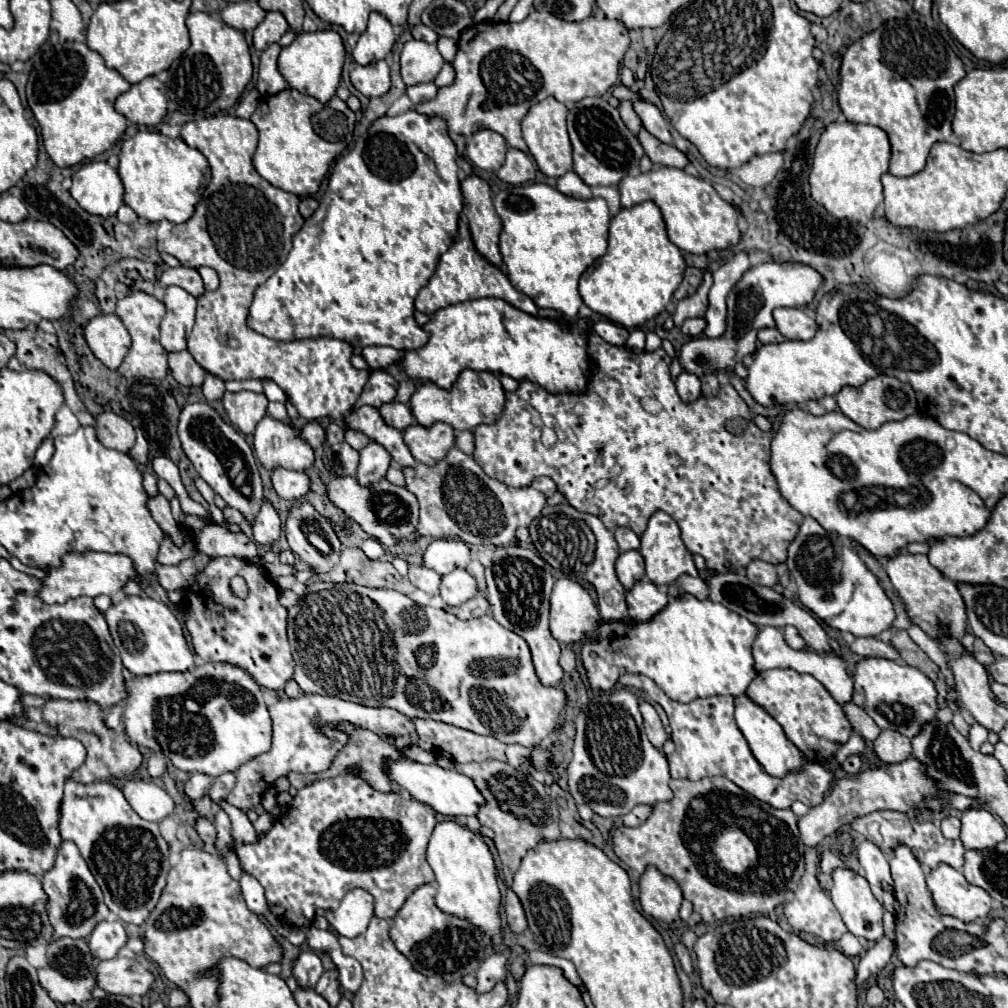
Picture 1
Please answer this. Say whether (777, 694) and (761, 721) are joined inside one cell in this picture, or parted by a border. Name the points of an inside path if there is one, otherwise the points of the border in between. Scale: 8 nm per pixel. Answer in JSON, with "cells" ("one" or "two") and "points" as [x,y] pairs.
{"cells":"two","points":[[746,693],[746,696],[752,702],[764,708],[780,724],[786,733],[786,738],[798,747],[798,750],[804,754],[808,763]]}

